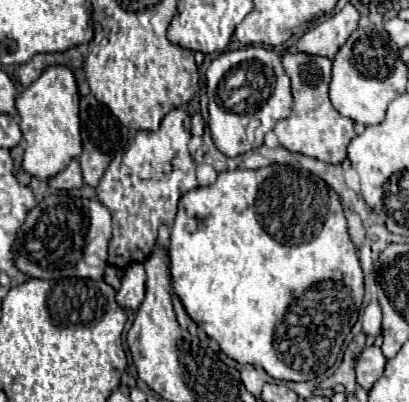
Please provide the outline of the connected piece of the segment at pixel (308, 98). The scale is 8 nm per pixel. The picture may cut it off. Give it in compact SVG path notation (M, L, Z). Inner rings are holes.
M283 53L283 69L291 79L293 89L293 111L287 119L275 125L275 135L287 151L315 157L329 165L339 165L347 159L347 143L355 137L353 121L343 117L333 109L329 101L329 81L331 81L331 59L305 55L305 53Z

